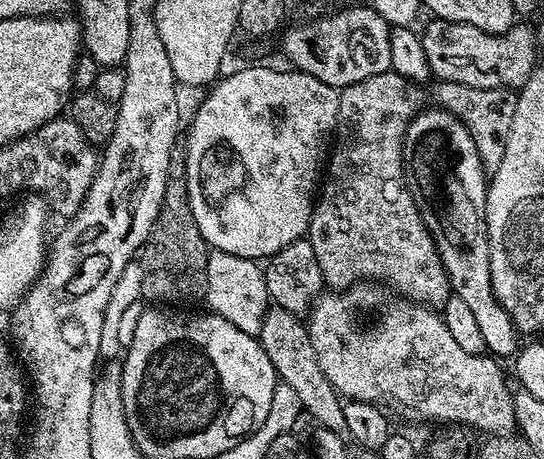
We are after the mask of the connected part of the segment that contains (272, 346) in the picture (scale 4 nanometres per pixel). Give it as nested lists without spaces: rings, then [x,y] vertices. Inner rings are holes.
[[[271,305],[265,310],[259,342],[263,353],[267,353],[269,364],[277,370],[278,380],[291,385],[291,389],[299,393],[304,414],[313,415],[317,427],[344,432],[342,396],[338,395],[335,388],[327,381],[323,369],[319,369],[319,361],[315,357],[315,351],[311,349],[309,329],[303,322],[302,316]]]

